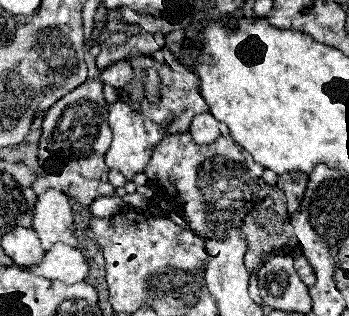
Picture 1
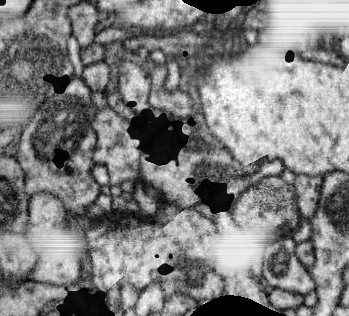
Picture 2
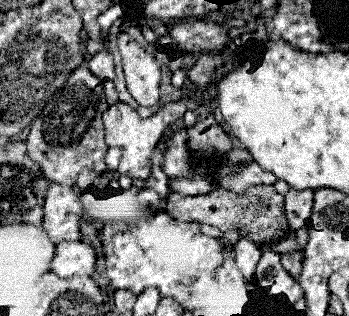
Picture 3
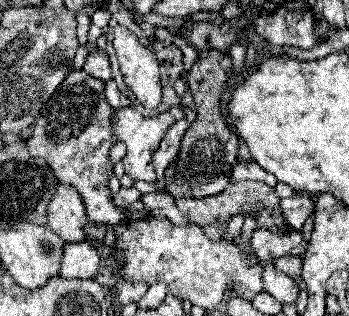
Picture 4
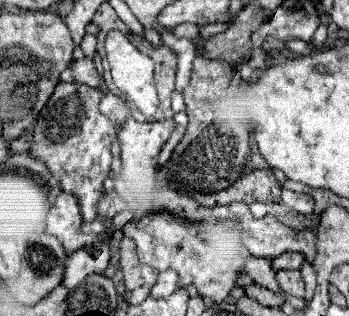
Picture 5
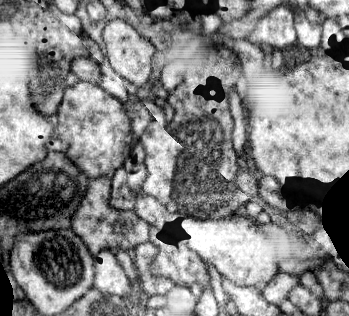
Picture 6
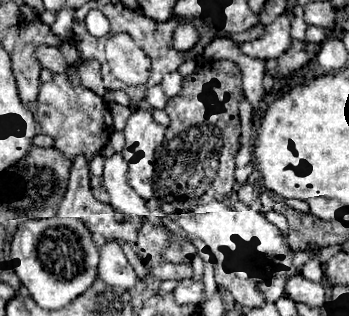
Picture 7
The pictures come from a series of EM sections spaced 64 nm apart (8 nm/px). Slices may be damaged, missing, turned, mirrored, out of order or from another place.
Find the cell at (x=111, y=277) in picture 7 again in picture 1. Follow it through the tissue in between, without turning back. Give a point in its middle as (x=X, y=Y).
(x=64, y=264)

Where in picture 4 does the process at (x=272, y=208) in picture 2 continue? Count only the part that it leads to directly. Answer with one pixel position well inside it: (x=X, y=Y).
(x=255, y=200)

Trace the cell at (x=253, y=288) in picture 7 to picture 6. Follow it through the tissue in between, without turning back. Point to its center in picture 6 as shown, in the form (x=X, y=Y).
(x=251, y=304)

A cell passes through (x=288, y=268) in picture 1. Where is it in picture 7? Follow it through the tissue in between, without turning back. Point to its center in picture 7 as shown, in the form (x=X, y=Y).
(x=300, y=289)

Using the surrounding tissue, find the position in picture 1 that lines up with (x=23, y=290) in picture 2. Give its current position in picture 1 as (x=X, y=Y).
(x=38, y=289)

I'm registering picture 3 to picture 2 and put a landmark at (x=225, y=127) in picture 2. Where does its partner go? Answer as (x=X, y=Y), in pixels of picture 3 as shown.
(x=234, y=117)

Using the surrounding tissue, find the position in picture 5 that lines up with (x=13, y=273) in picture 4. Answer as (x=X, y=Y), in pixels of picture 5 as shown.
(x=7, y=281)

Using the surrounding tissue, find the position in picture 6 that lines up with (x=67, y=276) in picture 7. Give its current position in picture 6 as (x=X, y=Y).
(x=67, y=286)

